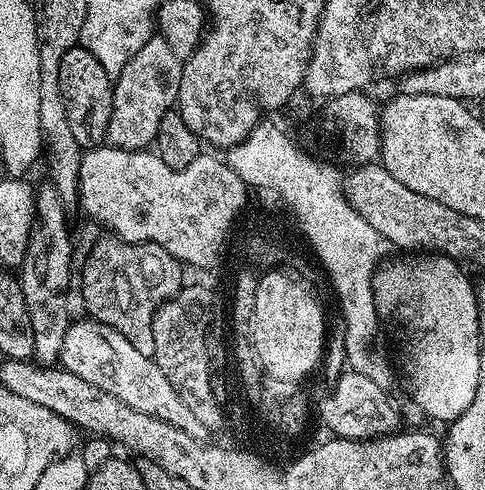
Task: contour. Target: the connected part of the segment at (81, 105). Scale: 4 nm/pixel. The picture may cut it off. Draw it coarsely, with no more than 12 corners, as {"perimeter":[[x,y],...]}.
{"perimeter":[[82,46],[61,58],[61,98],[79,147],[100,147],[113,78]]}

